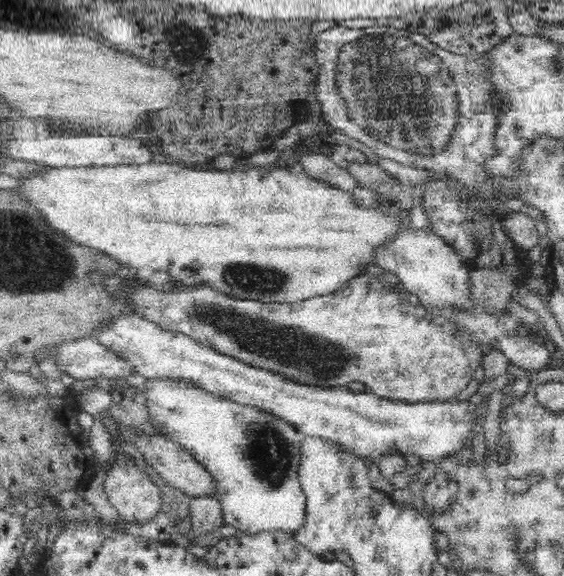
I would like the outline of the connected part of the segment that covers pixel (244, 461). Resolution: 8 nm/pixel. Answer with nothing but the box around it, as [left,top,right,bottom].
[145,379,306,534]

